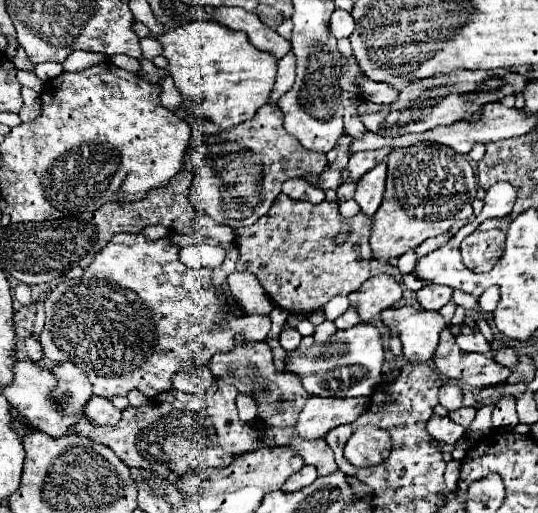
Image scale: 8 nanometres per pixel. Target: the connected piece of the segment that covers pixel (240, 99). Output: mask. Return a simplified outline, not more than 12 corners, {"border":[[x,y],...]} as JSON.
{"border":[[195,20],[157,40],[197,118],[227,130],[269,102],[277,60]]}

